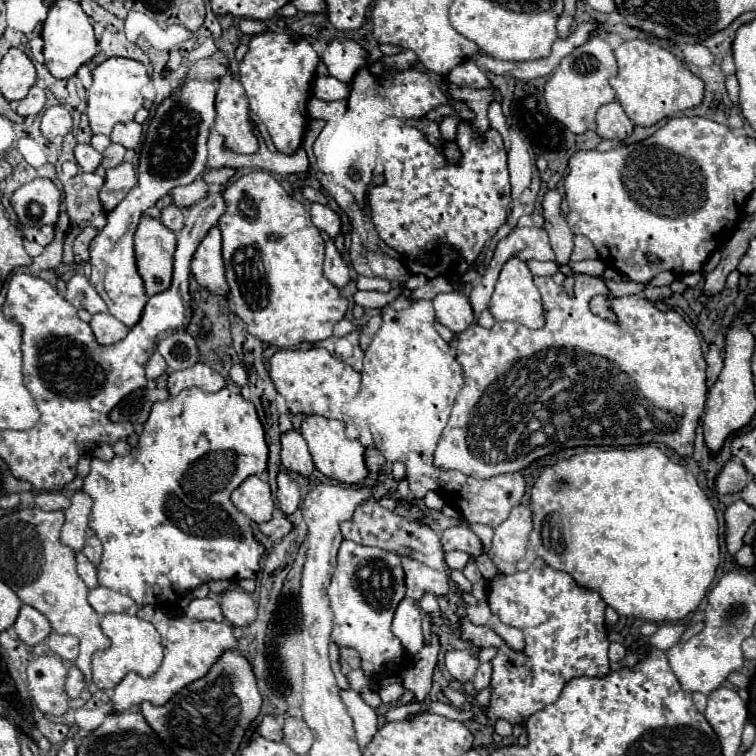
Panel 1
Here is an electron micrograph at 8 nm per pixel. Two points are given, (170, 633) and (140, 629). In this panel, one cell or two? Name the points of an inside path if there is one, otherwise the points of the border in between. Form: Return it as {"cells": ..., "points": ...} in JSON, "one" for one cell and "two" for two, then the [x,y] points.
{"cells":"two","points":[[115,688],[129,672],[136,672],[139,676],[148,678],[161,667],[164,658],[161,635],[151,622],[141,618]]}

